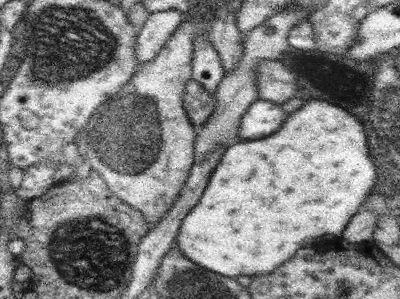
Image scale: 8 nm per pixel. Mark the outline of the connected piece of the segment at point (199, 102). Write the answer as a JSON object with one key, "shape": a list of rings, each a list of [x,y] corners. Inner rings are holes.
{"shape":[[[192,78],[187,81],[183,99],[191,124],[200,129],[214,113],[216,96]]]}

